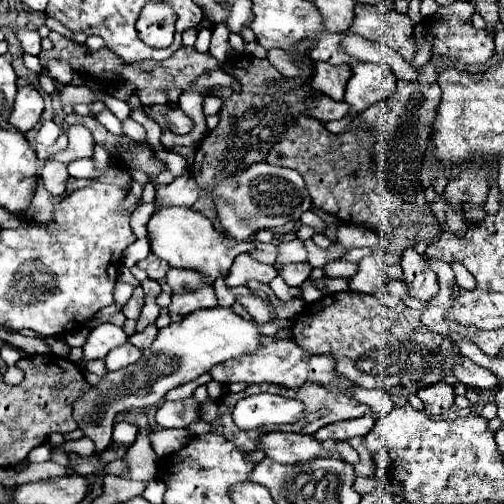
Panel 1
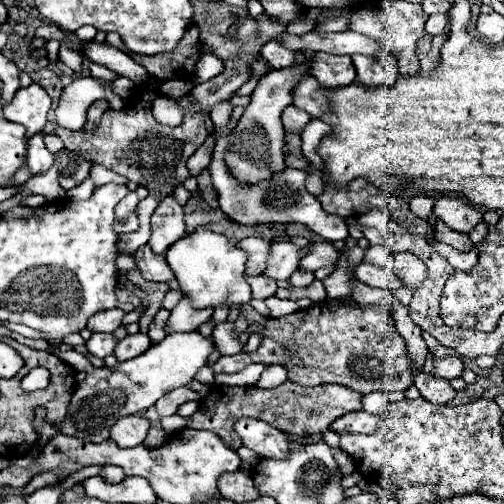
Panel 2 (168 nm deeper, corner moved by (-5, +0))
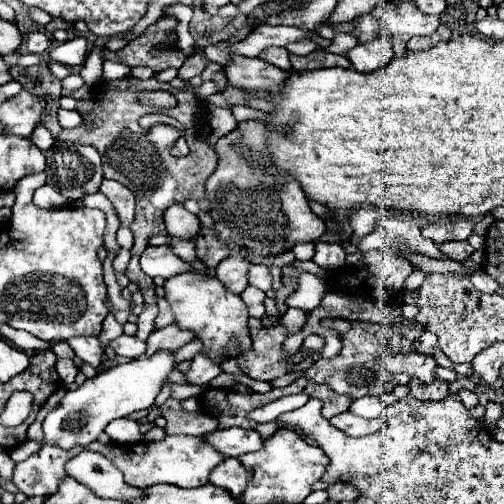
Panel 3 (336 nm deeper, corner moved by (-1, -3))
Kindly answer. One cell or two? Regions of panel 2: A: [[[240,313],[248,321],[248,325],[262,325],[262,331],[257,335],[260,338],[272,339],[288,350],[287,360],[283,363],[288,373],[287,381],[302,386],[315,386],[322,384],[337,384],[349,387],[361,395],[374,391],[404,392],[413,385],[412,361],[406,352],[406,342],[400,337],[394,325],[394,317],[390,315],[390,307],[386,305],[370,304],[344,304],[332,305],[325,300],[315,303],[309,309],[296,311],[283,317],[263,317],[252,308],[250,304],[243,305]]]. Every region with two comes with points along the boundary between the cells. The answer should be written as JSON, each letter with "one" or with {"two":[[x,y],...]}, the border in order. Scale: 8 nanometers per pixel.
{"A":"one"}

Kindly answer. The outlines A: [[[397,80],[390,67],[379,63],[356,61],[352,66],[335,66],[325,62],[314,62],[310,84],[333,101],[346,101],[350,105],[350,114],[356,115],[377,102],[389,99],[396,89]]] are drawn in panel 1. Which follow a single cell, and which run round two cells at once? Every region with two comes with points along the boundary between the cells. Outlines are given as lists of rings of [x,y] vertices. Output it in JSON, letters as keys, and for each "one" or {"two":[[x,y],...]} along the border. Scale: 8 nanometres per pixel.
{"A":{"two":[[352,66],[351,76],[344,88],[344,100]]}}

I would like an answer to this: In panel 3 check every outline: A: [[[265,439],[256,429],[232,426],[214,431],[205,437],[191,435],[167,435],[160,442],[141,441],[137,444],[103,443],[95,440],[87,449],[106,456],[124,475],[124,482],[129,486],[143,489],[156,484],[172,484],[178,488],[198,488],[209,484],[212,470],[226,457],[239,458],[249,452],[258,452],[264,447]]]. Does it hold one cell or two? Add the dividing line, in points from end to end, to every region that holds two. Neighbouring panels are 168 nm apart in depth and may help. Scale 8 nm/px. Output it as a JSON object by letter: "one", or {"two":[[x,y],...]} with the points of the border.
{"A":{"two":[[203,437],[205,441],[227,456]]}}

